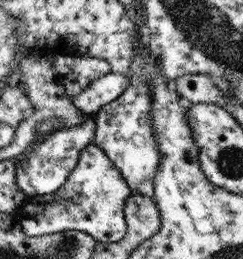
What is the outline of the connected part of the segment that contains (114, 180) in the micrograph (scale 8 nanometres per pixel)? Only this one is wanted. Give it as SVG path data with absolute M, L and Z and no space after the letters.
M92 143L82 149L78 166L74 167L61 190L42 196L28 196L17 216L23 221L24 234L29 237L60 231L84 231L96 242L116 243L127 235L125 207L130 195L129 183L110 155Z

